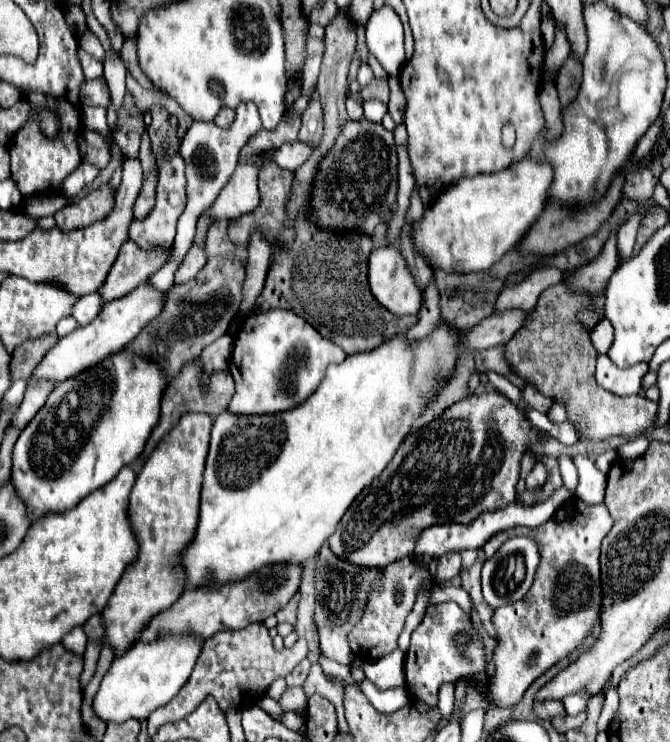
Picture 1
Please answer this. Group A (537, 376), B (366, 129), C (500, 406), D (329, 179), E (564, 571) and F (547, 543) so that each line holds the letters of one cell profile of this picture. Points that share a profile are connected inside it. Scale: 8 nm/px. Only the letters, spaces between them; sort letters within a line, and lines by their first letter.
A
B D
C
E F

